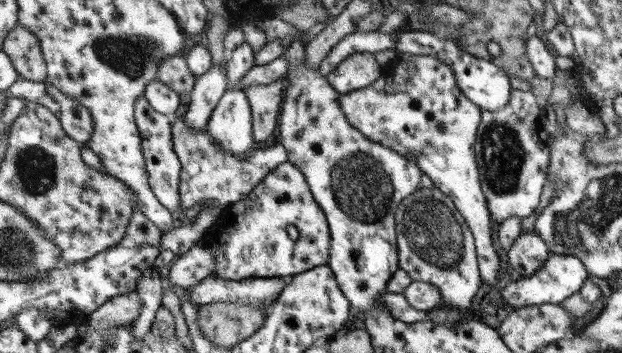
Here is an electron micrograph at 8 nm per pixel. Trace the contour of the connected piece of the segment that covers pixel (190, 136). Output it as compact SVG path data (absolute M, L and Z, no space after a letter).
M186 115L173 118L172 125L174 147L182 162L179 189L184 210L207 202L215 202L223 209L228 208L245 199L256 186L264 182L271 171L289 160L287 149L281 142L271 146L257 145L247 154L232 154L218 146L218 142L208 133L208 127L192 130L186 122Z

